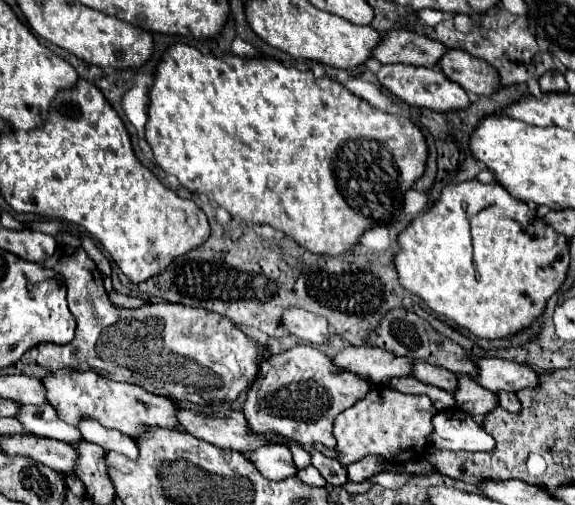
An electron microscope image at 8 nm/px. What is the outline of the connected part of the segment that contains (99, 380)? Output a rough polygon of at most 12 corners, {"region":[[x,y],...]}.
{"region":[[96,371],[48,373],[60,419],[132,439],[180,427],[178,403]]}

